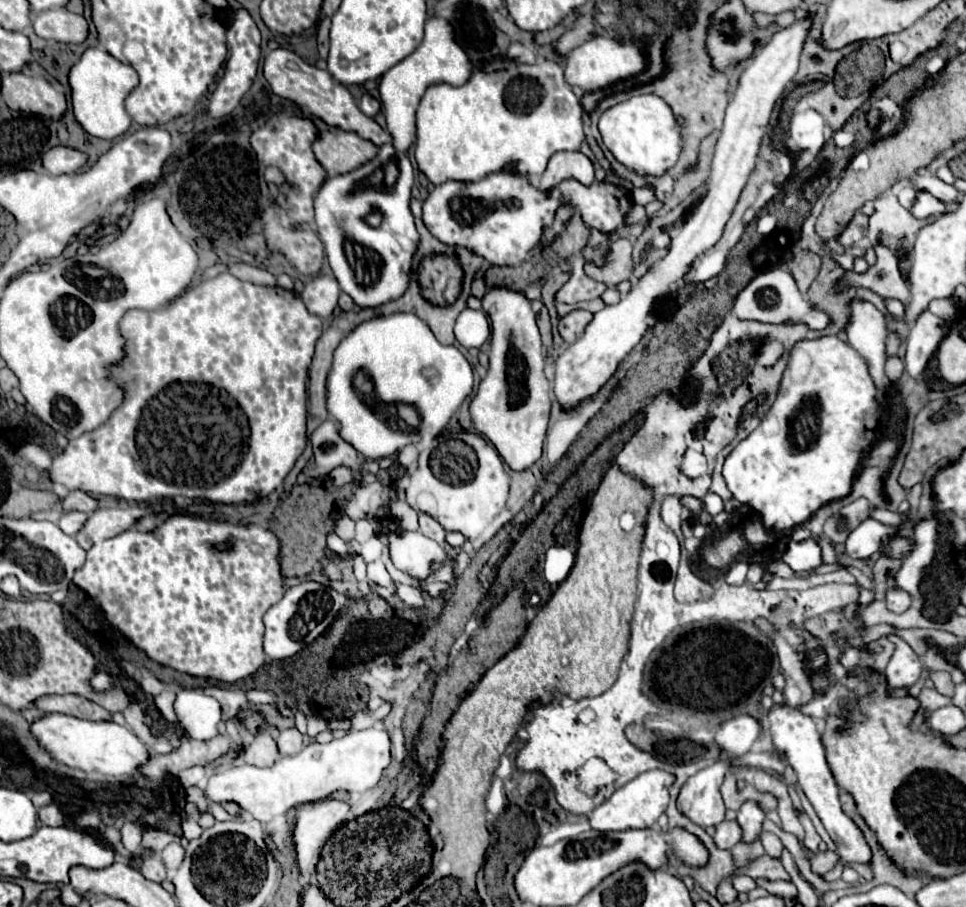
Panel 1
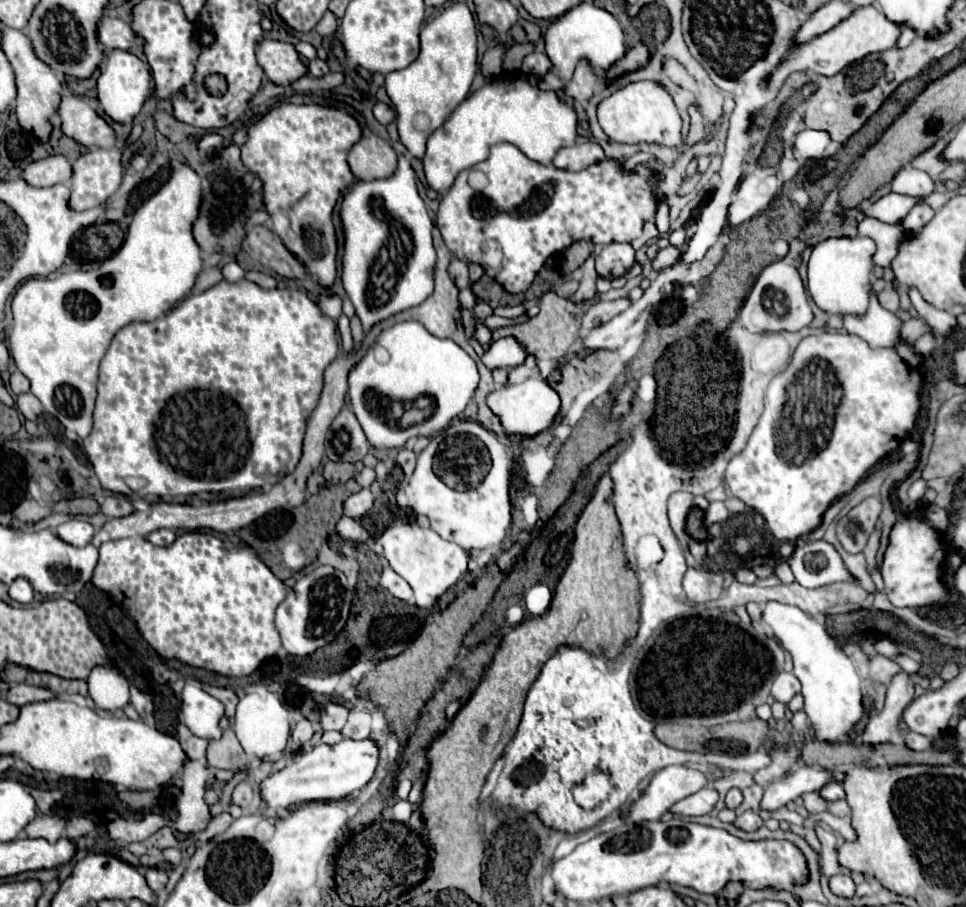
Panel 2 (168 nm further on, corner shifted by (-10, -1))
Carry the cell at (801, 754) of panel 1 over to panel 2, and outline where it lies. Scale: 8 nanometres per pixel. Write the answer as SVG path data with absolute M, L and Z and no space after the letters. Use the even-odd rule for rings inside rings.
M831 782L831 784L827 784L825 788L821 788L819 794L821 794L825 800L829 800L829 802L833 802L833 800L845 800L843 786L837 784L837 782Z

